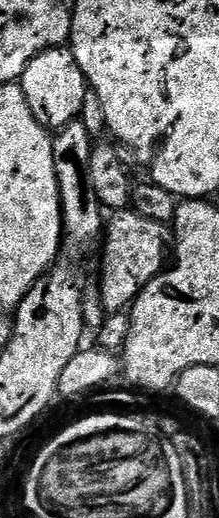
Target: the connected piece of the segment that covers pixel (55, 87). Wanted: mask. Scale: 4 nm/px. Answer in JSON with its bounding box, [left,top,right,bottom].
[20,48,88,132]

